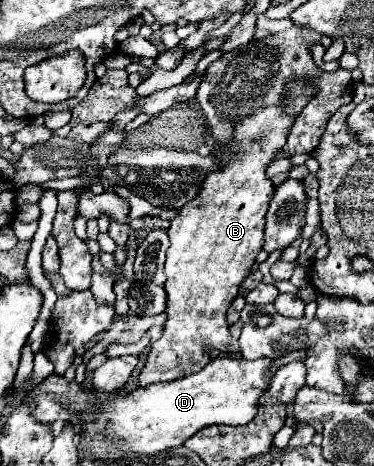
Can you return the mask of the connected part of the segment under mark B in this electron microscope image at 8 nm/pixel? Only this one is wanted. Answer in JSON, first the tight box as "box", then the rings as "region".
{"box":[138,79,314,387],"region":[[[304,79],[290,81],[286,85],[288,95],[288,107],[282,111],[280,107],[266,107],[244,119],[236,127],[236,143],[224,145],[224,153],[228,155],[228,163],[218,173],[212,173],[204,179],[204,185],[196,199],[188,201],[176,219],[172,219],[172,225],[168,229],[170,235],[170,249],[166,253],[166,283],[164,289],[168,293],[166,303],[166,321],[162,325],[162,337],[152,343],[152,349],[146,357],[146,363],[138,375],[138,385],[146,387],[150,383],[160,383],[168,379],[180,379],[184,375],[194,373],[202,365],[208,365],[212,361],[210,353],[206,349],[218,349],[222,353],[228,353],[228,343],[232,341],[228,323],[226,323],[226,311],[232,303],[232,299],[238,295],[242,279],[248,275],[258,251],[264,243],[264,215],[268,211],[268,203],[274,195],[274,185],[264,175],[268,163],[272,157],[282,149],[286,143],[290,125],[294,117],[302,111],[302,107],[312,99],[314,91],[306,85]]]}

